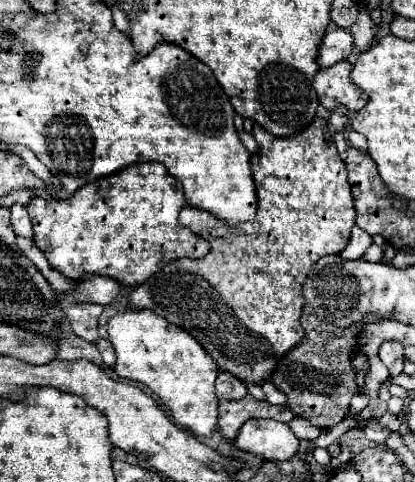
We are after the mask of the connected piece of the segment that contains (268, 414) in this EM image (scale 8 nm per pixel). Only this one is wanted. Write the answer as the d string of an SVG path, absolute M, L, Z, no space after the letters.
M250 393L240 401L220 401L218 407L220 407L218 429L230 441L238 435L238 429L252 417L274 419L282 423L290 423L290 419L294 417L294 413L288 407L272 405L268 401L258 401Z

